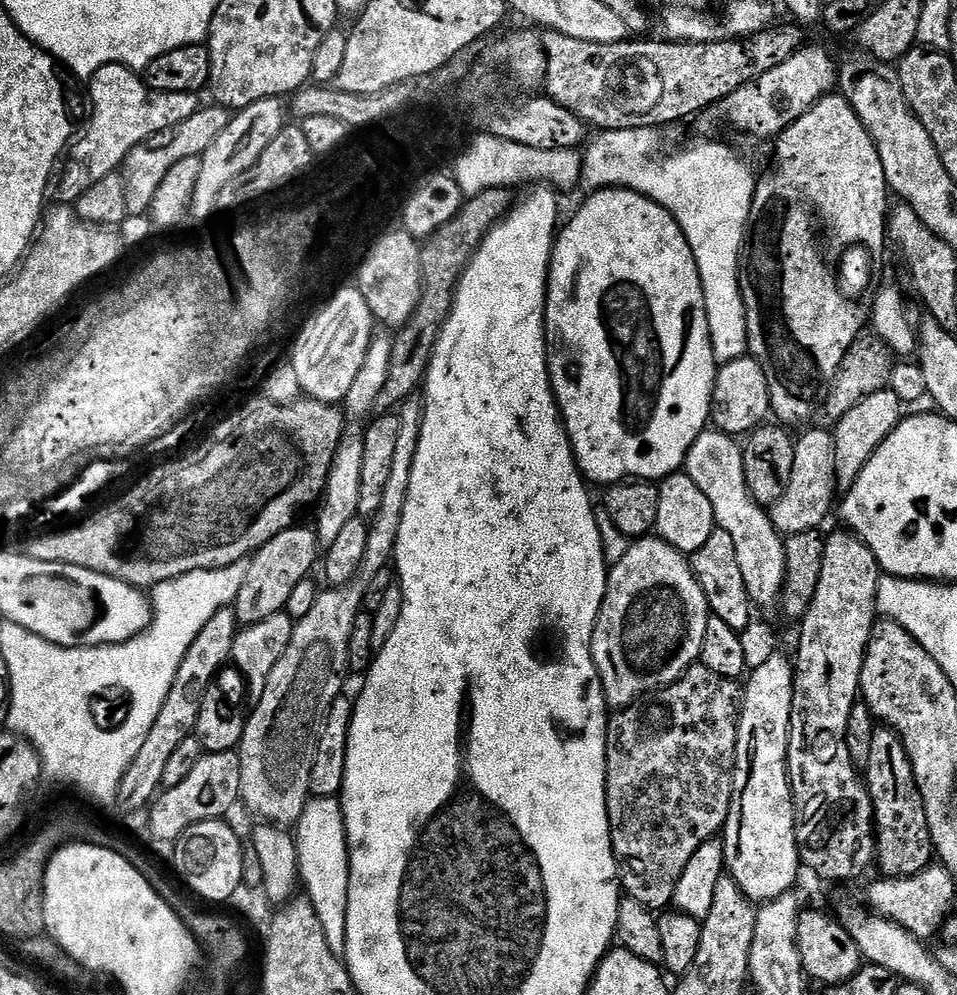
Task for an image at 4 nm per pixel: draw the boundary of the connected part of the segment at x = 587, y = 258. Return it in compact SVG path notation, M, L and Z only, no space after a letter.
M627 187L600 188L587 197L584 209L559 229L552 250L552 263L548 269L548 301L544 333L548 336L548 372L552 376L552 392L560 410L562 423L568 432L572 452L580 471L593 485L611 486L629 478L659 482L673 472L681 471L690 446L709 427L712 414L712 395L716 385L718 365L710 342L710 326L706 322L706 302L702 294L702 278L686 242L686 234L678 222L662 206L640 192Z

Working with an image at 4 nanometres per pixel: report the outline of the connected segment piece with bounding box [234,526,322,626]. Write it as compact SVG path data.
M311 527L287 528L282 534L270 538L248 560L246 582L240 584L240 589L234 601L236 619L241 625L257 624L265 618L274 618L274 614L285 611L290 602L290 593L298 587L298 582L309 579L312 567L317 567L322 556L322 545L319 536Z

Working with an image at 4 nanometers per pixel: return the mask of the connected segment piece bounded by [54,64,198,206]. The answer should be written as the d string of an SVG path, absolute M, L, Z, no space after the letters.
M107 64L92 75L92 117L80 141L71 145L68 165L54 184L54 196L61 205L72 206L102 178L113 175L123 165L124 159L139 144L148 144L159 132L175 129L190 114L198 111L197 97L193 93L166 94L149 92L143 79L133 69L123 64Z

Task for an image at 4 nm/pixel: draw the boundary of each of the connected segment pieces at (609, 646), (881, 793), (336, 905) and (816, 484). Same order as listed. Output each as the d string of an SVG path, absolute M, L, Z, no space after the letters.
M640 538L629 546L626 554L622 558L622 562L611 565L608 573L606 594L604 595L604 601L600 607L600 613L596 619L594 634L592 635L592 657L594 658L594 666L600 675L600 681L604 687L604 699L608 701L609 709L619 710L621 708L627 708L628 705L637 703L641 698L647 697L649 694L655 694L662 688L668 688L675 680L680 679L684 671L691 668L692 665L700 659L702 637L706 635L706 622L708 621L709 615L706 594L702 594L702 586L696 580L696 576L692 572L689 557L685 555L685 553L679 552L676 548L671 548L670 545L659 538Z
M887 726L875 729L866 775L866 787L872 799L872 818L876 821L875 863L878 868L880 864L885 877L893 880L923 872L934 860L926 806L908 761L906 746L902 746L900 735Z
M312 796L302 810L302 818L294 826L294 839L303 891L318 914L318 922L322 922L330 950L343 953L350 890L350 858L343 803L334 796Z
M809 427L796 440L794 466L785 493L770 508L770 522L776 531L785 537L799 532L819 529L820 523L828 516L828 511L837 503L836 492L836 441L831 431Z

